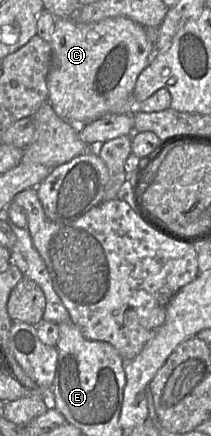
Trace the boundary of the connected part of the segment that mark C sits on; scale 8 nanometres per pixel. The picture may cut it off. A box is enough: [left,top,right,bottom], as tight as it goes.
[46,16,154,127]

